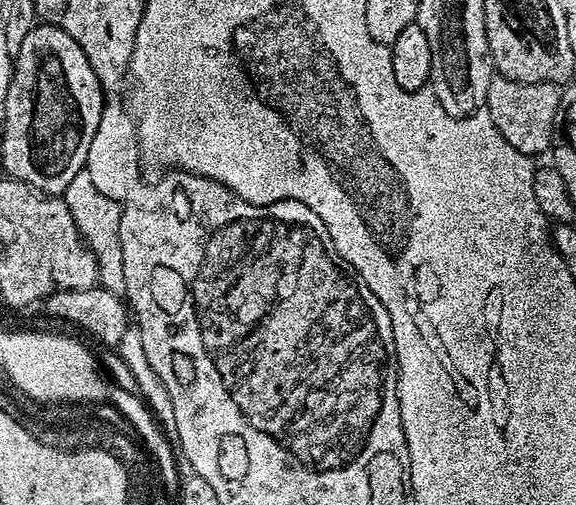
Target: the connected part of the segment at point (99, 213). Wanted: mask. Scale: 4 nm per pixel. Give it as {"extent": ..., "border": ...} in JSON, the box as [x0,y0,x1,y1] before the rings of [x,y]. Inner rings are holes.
{"extent":[62,170,124,294],"border":[[[86,170],[74,174],[74,182],[70,182],[70,186],[66,186],[62,198],[66,202],[70,214],[74,214],[74,220],[84,243],[96,255],[96,265],[100,271],[99,287],[117,294],[123,293],[124,275],[122,274],[122,242],[120,241],[121,201],[106,198],[106,194],[102,194],[102,190],[98,190],[98,186],[94,186],[94,182]]]}

